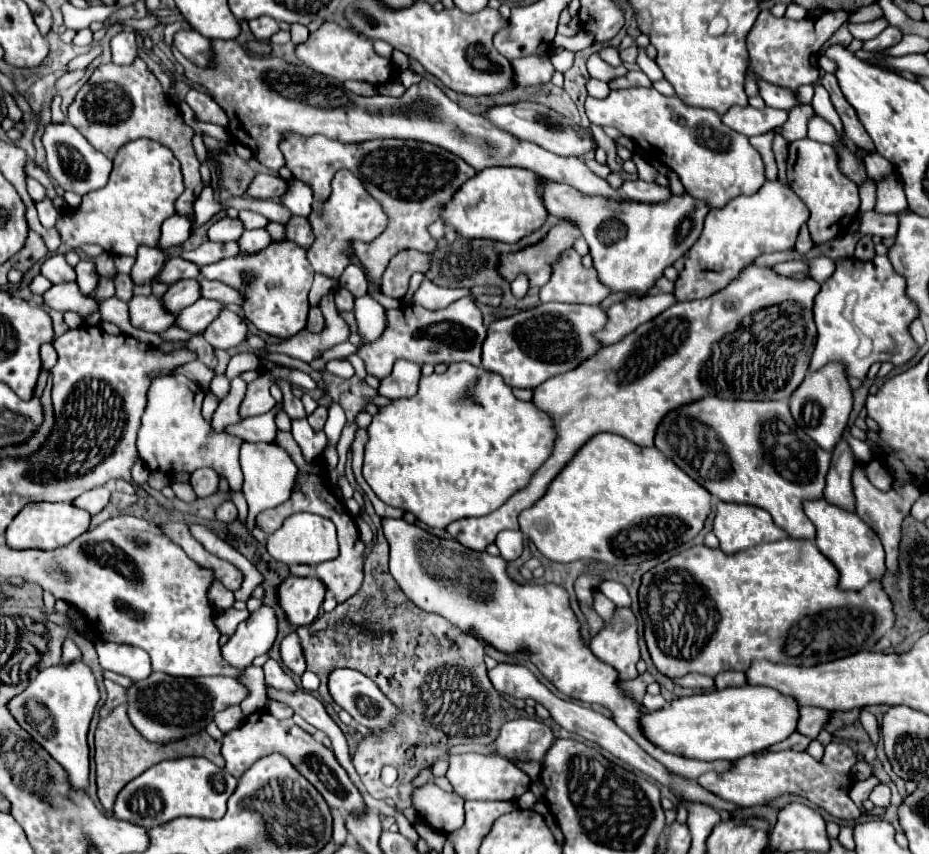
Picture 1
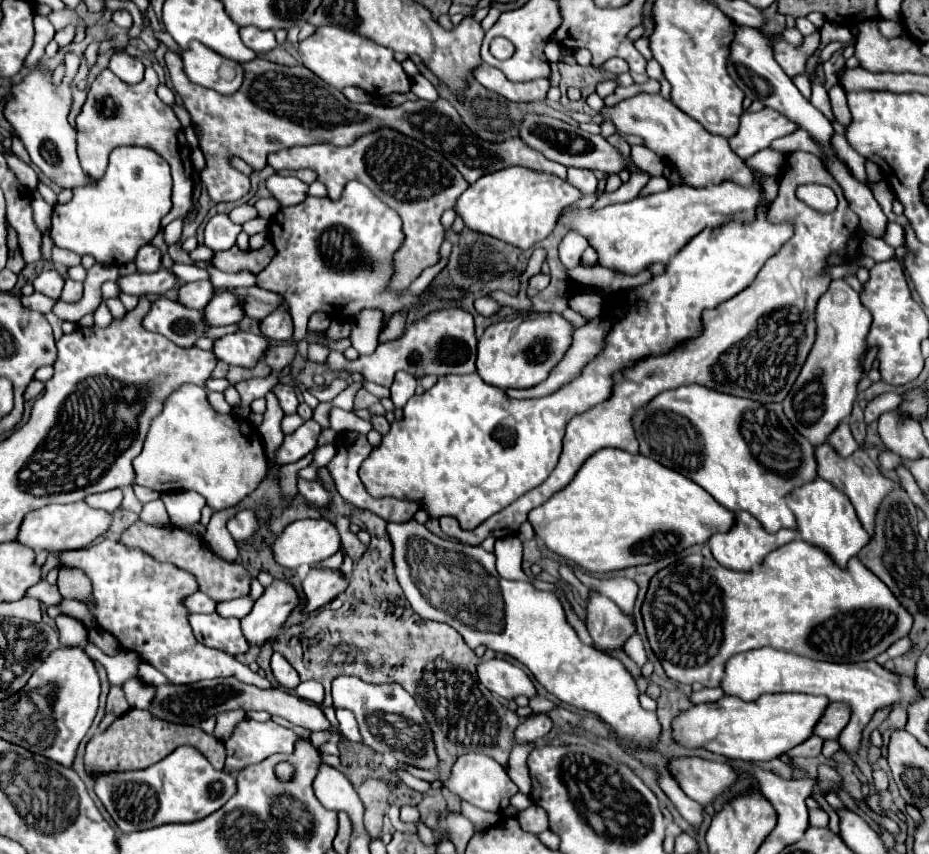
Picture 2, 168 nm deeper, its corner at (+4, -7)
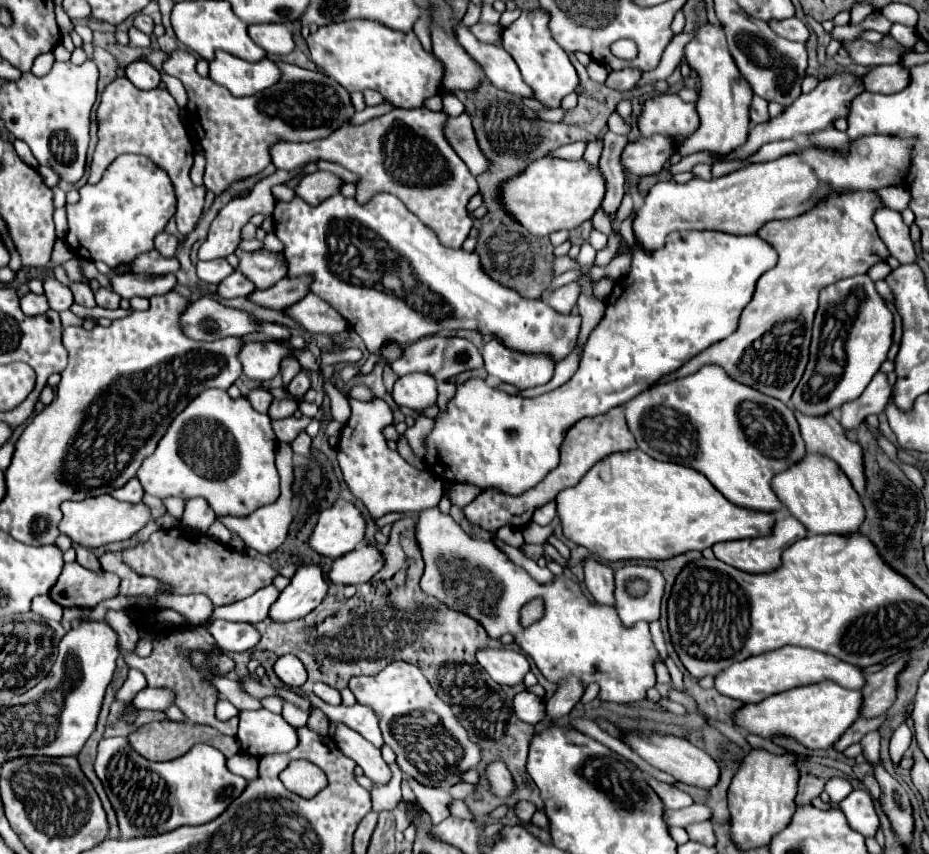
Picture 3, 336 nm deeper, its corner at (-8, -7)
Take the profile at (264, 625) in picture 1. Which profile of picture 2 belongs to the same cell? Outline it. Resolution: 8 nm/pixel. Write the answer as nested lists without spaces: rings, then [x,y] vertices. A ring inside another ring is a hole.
[[[273,580],[271,586],[265,588],[263,596],[255,602],[251,614],[247,614],[243,620],[241,620],[241,628],[243,628],[243,634],[247,638],[249,644],[263,644],[267,642],[281,626],[283,622],[287,620],[287,616],[293,612],[293,608],[299,604],[299,594],[297,590],[289,584],[289,582],[283,582],[283,580]]]

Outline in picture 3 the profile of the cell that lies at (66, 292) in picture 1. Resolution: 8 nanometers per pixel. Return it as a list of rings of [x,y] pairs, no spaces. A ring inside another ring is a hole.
[[[29,292],[27,296],[21,298],[21,310],[27,314],[27,316],[37,316],[37,314],[45,314],[49,310],[49,302],[47,302],[47,296],[45,294],[33,294]]]

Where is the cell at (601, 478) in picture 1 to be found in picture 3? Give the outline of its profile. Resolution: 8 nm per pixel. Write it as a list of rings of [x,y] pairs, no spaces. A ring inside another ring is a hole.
[[[643,450],[615,452],[599,460],[583,480],[557,494],[557,516],[567,540],[585,546],[591,556],[607,562],[617,560],[667,560],[689,550],[705,550],[717,542],[743,540],[769,534],[775,514],[753,512],[733,506],[721,492],[697,470],[677,466],[673,462],[659,462],[647,456]]]

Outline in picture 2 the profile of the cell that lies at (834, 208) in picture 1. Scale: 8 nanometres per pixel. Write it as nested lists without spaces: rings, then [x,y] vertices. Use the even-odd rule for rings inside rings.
[[[793,152],[787,156],[787,172],[781,180],[777,198],[769,206],[767,218],[773,224],[789,222],[793,226],[793,236],[789,238],[789,242],[785,242],[785,248],[781,248],[773,258],[765,262],[751,286],[747,286],[731,300],[719,304],[715,310],[707,310],[703,314],[705,332],[701,338],[691,342],[693,348],[687,360],[677,358],[677,350],[673,350],[671,354],[645,358],[633,368],[625,370],[625,374],[617,372],[611,398],[601,402],[601,406],[591,408],[587,414],[579,414],[569,420],[563,438],[561,460],[541,486],[529,490],[529,494],[517,498],[513,506],[507,506],[505,510],[493,514],[493,518],[487,518],[485,522],[481,522],[481,526],[473,530],[461,530],[459,522],[453,516],[439,518],[443,532],[449,538],[471,546],[481,544],[487,536],[505,538],[517,534],[521,522],[527,520],[527,514],[533,508],[541,506],[545,500],[549,500],[555,492],[565,488],[591,454],[601,448],[621,448],[631,454],[637,454],[639,444],[631,426],[633,410],[647,404],[663,390],[673,390],[685,384],[701,384],[717,392],[751,398],[757,402],[783,402],[815,340],[815,304],[817,298],[829,288],[831,280],[825,274],[827,258],[829,254],[847,254],[849,240],[857,236],[859,218],[849,208],[837,180],[827,174],[823,162],[807,152]],[[811,182],[825,184],[835,190],[839,198],[839,206],[835,212],[821,214],[809,208],[805,202],[797,200],[797,186]]]

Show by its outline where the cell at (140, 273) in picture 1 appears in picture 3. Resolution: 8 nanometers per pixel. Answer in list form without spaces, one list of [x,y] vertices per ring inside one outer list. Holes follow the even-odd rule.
[[[161,232],[157,238],[155,238],[155,250],[165,256],[165,258],[173,258],[175,256],[175,250],[177,250],[177,244],[179,240],[167,232]]]

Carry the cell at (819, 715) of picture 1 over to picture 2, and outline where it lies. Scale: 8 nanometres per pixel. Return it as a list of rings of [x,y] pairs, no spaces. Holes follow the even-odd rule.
[[[845,702],[829,704],[827,712],[815,726],[815,734],[825,740],[837,740],[841,730],[847,726],[849,718],[851,718],[851,710],[849,710],[849,706],[845,706]]]

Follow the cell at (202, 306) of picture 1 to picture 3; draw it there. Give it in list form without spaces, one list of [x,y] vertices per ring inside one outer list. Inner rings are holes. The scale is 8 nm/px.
[[[283,278],[281,282],[277,282],[271,288],[251,292],[249,300],[253,304],[259,304],[259,306],[265,306],[271,310],[283,310],[285,306],[291,306],[293,302],[301,300],[301,296],[307,294],[305,286],[309,286],[305,282],[305,278],[293,278],[293,280]]]

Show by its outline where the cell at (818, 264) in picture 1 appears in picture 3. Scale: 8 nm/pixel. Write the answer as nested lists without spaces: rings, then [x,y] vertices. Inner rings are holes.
[[[865,274],[853,276],[841,282],[835,282],[821,290],[819,294],[819,310],[813,324],[813,342],[811,342],[811,358],[807,370],[793,392],[793,408],[805,416],[827,416],[829,412],[841,408],[845,402],[853,402],[863,394],[873,376],[879,372],[881,364],[887,358],[887,352],[893,344],[893,314],[885,306],[883,298],[877,294],[873,280]],[[855,294],[859,296],[857,312],[851,318],[851,326],[845,332],[833,332],[823,336],[823,326],[829,316],[829,308],[845,304],[845,300]]]

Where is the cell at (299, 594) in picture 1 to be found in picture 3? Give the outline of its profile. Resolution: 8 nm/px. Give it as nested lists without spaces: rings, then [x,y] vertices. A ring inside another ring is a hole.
[[[363,546],[333,560],[327,578],[337,586],[351,586],[351,584],[359,586],[369,582],[381,570],[381,566],[383,566],[383,558],[379,550],[371,546]]]

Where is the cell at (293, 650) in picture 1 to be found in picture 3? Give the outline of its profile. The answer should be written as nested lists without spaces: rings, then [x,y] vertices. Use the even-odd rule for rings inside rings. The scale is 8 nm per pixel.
[[[285,654],[275,662],[275,674],[289,688],[299,688],[307,682],[305,666],[301,666],[301,662],[297,658],[293,658],[293,654]]]

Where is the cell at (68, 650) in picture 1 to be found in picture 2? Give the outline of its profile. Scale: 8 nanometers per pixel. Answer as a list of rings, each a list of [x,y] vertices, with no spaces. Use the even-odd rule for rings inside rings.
[[[61,614],[55,618],[61,646],[85,646],[87,644],[87,628],[81,620]]]

